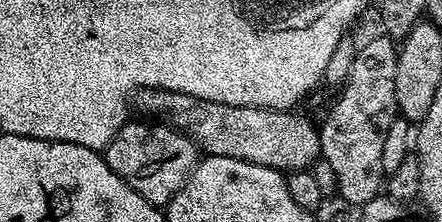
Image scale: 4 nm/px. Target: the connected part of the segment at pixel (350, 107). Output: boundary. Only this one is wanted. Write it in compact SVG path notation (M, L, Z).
M384 35L378 37L370 36L365 42L365 46L359 51L359 55L355 55L355 63L351 63L351 75L345 80L345 84L340 86L337 102L329 109L329 114L325 117L325 122L320 122L319 132L321 135L321 157L323 161L329 164L329 169L333 172L333 177L337 180L337 189L341 192L341 197L346 206L362 205L371 199L379 196L383 189L383 182L386 180L387 174L383 167L383 139L387 139L387 131L391 131L391 123L399 116L397 112L397 104L395 103L395 67L397 66L398 46L394 44L390 38Z

